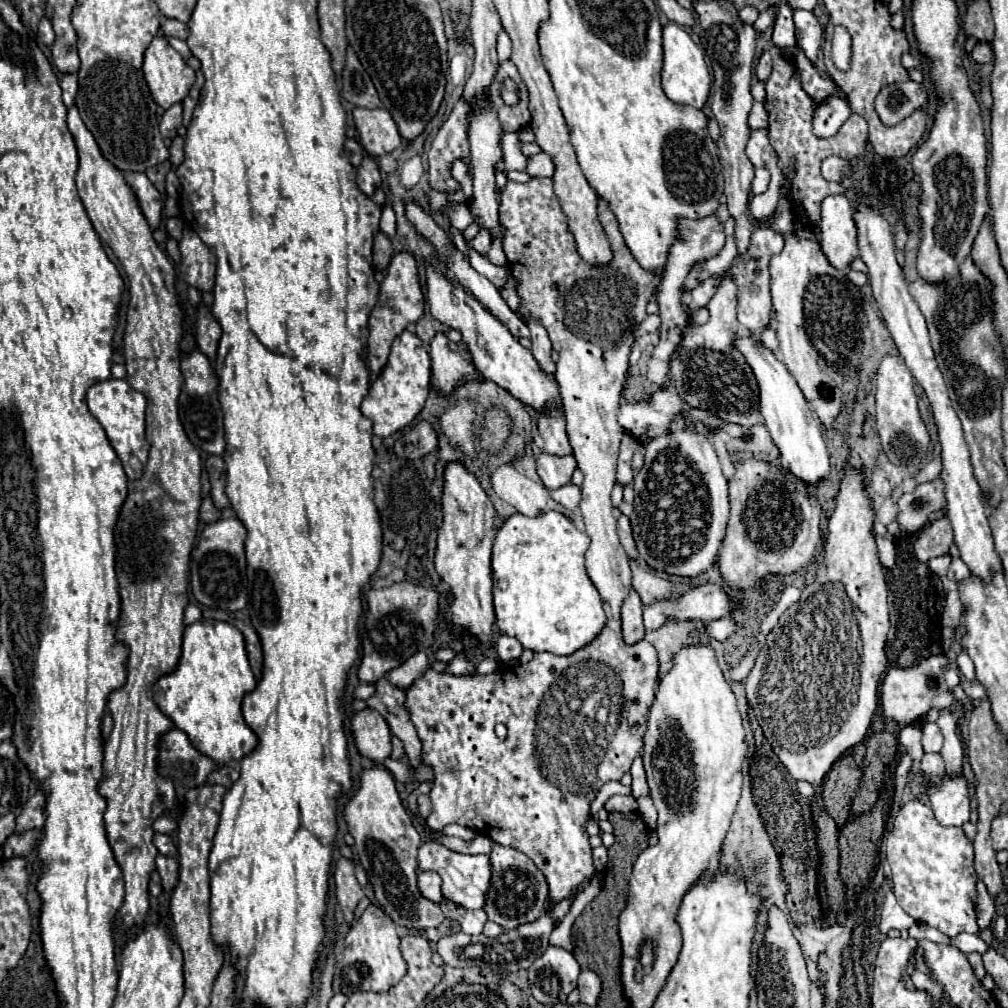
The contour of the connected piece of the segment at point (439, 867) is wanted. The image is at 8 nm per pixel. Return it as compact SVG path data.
M429 840L423 846L419 846L419 854L417 854L417 866L421 872L437 872L443 880L441 892L443 898L451 900L457 906L469 908L469 910L479 910L485 906L485 896L489 892L491 886L491 862L489 856L467 856L467 854L459 854L453 852L449 848L445 848L443 844Z

